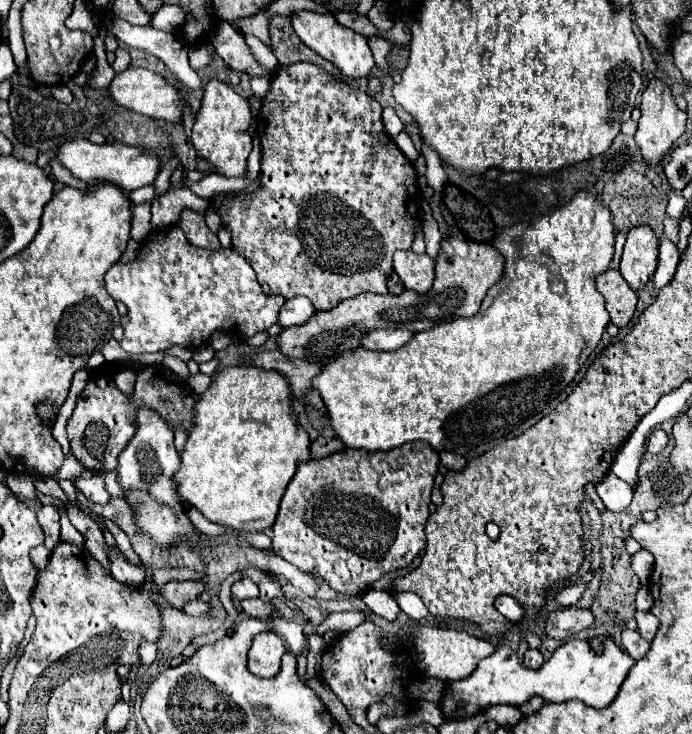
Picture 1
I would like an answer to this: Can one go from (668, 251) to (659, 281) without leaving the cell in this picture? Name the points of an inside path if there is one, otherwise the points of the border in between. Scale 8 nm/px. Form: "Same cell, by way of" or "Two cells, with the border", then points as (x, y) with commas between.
Same cell, by way of (669, 267)

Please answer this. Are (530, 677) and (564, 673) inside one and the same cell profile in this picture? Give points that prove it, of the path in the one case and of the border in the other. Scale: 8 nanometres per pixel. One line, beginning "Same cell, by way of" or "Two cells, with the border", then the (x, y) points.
Same cell, by way of (547, 678)

